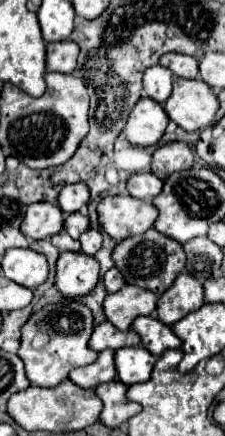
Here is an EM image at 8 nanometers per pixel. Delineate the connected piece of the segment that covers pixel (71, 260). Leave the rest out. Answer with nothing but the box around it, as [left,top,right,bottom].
[55,252,99,298]

